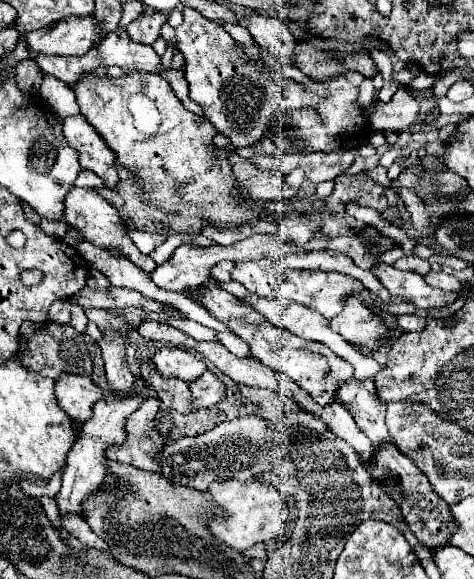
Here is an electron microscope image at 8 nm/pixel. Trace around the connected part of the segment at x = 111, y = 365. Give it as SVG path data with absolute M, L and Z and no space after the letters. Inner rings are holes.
M134 307L134 309L86 309L86 317L90 321L94 321L100 329L100 333L104 335L100 339L100 347L102 347L102 355L104 355L104 369L106 369L106 377L108 377L108 389L112 393L128 393L134 387L134 375L130 373L128 361L126 361L126 335L132 331L132 325L140 325L146 317L148 311Z

